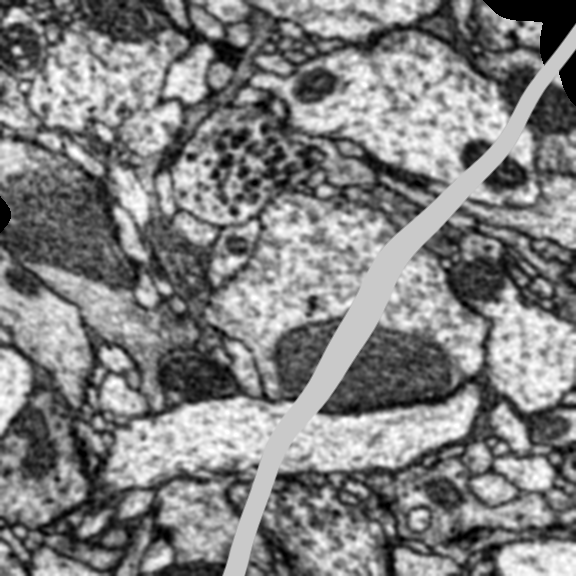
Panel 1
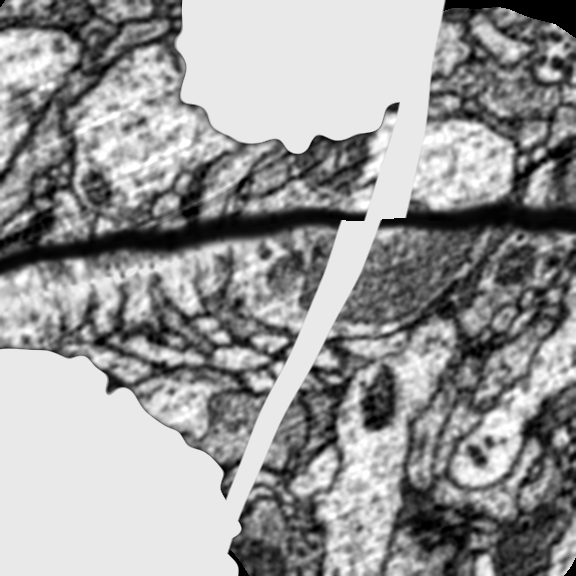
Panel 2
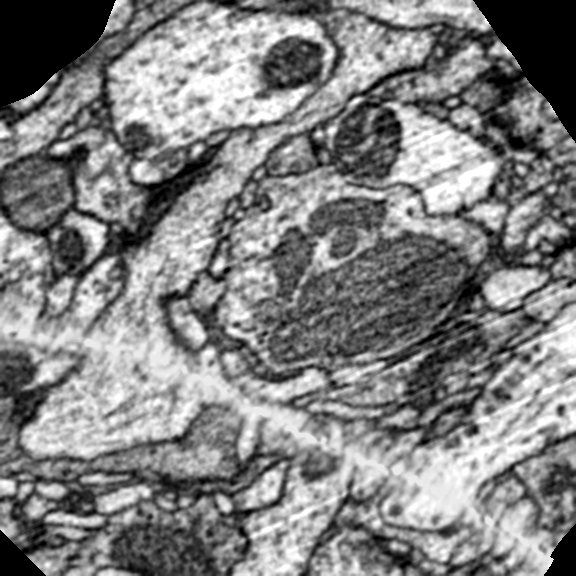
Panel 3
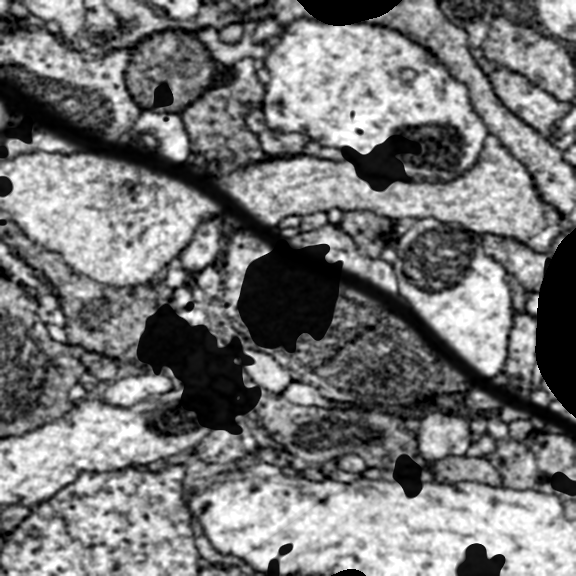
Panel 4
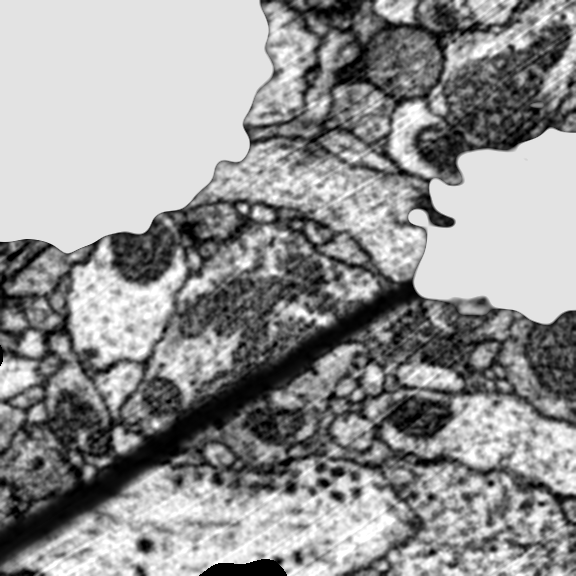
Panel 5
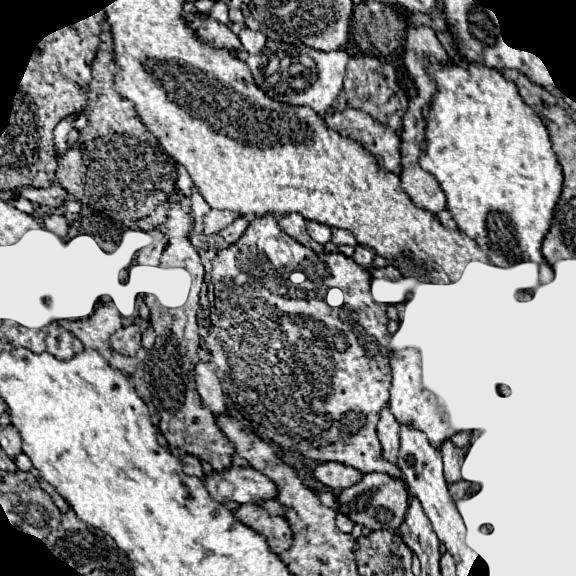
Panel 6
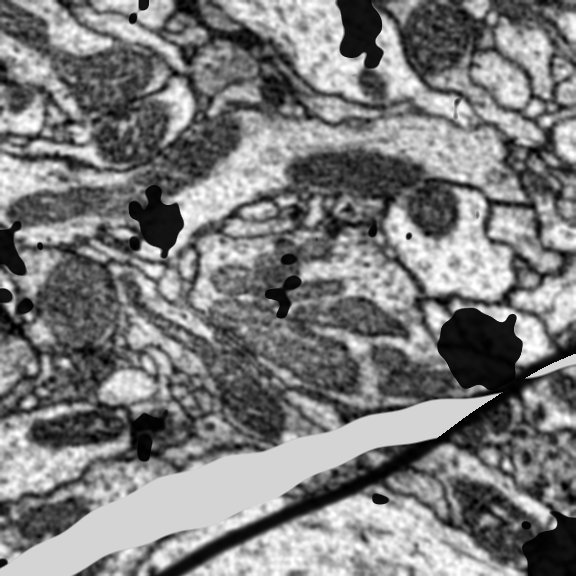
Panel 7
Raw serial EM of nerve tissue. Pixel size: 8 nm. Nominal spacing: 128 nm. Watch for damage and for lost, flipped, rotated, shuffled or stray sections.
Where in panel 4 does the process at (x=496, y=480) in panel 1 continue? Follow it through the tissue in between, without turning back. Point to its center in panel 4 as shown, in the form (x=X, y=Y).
(x=450, y=471)

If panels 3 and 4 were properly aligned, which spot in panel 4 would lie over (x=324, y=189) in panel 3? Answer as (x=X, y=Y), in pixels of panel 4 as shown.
(x=375, y=273)

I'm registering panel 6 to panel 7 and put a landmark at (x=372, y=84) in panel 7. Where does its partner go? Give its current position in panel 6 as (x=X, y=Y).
(x=493, y=207)

